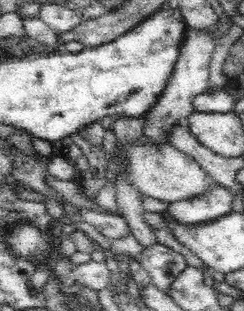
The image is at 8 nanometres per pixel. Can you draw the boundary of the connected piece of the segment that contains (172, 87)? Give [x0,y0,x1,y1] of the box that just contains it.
[141,27,219,146]

